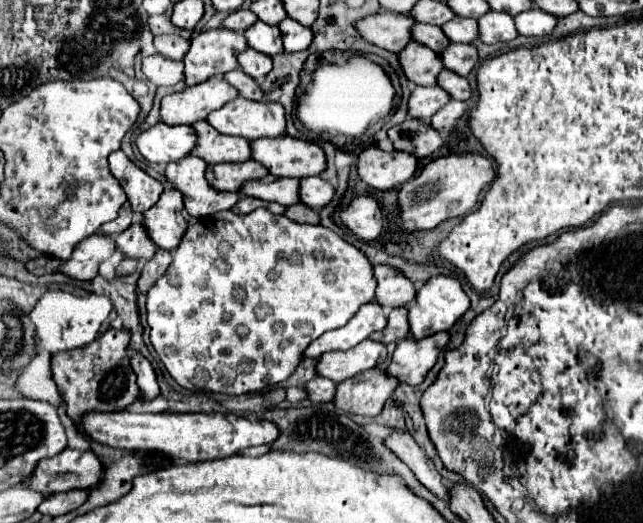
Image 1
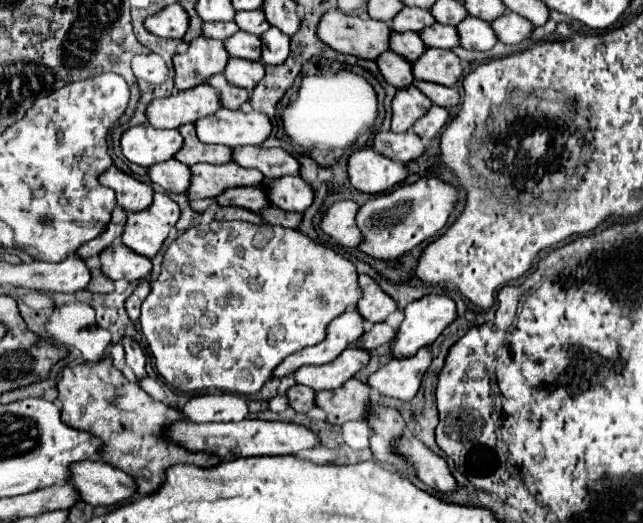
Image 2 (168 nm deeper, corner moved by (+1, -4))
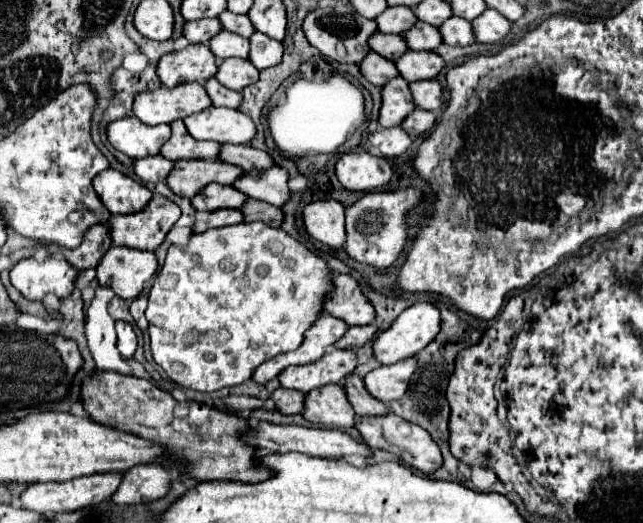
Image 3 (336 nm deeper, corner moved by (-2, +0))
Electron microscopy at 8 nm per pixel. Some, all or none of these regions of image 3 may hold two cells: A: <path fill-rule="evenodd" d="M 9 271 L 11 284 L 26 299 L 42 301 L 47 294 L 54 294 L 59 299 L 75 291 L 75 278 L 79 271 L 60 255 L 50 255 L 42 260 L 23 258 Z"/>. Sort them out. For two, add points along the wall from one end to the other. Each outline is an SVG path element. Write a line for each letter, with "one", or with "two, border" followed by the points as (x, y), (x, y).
A: one

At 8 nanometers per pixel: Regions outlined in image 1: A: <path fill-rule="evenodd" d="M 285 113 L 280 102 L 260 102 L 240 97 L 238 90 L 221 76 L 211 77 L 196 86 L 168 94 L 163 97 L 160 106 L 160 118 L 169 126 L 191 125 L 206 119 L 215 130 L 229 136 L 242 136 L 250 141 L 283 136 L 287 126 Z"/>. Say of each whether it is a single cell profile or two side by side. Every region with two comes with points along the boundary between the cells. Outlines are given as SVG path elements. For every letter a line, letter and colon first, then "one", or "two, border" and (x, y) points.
A: two, border (239, 97), (235, 97), (215, 109), (206, 119)

